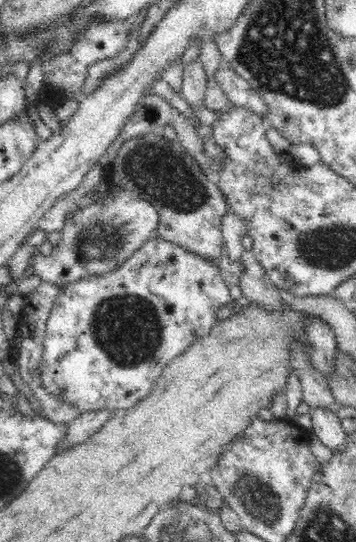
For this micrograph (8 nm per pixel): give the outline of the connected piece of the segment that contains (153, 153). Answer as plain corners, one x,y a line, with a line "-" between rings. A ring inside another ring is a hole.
160,130
151,131
141,137
125,140
121,149
111,163
107,171
107,183
109,191
133,191
133,194
147,199
159,212
160,223
157,229
157,237
165,239
174,245
196,253
203,259
216,261
219,264
219,257
223,253
224,240
222,237
222,220
230,211
226,196
220,190
215,178
205,176
201,165
194,157
187,154
183,149
183,142
180,139
167,141

